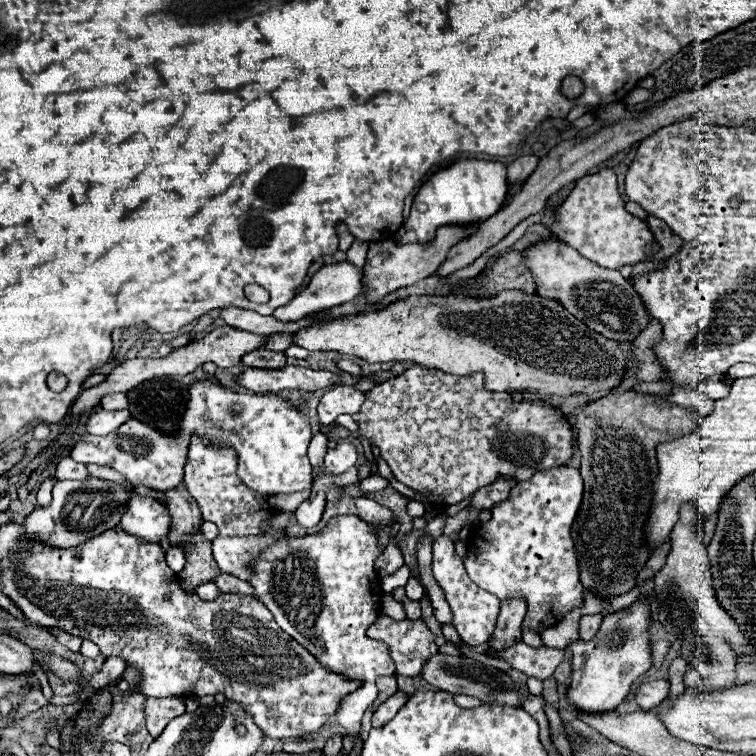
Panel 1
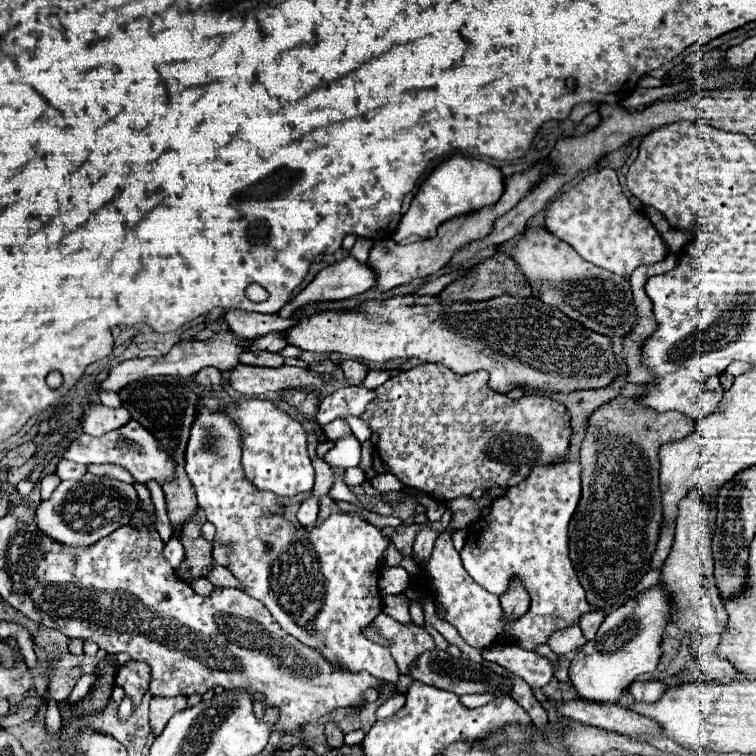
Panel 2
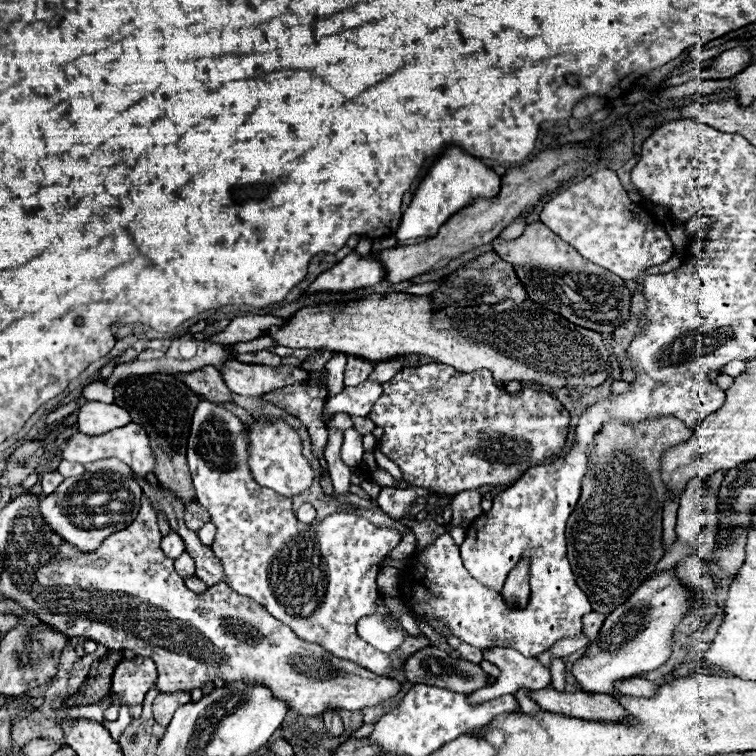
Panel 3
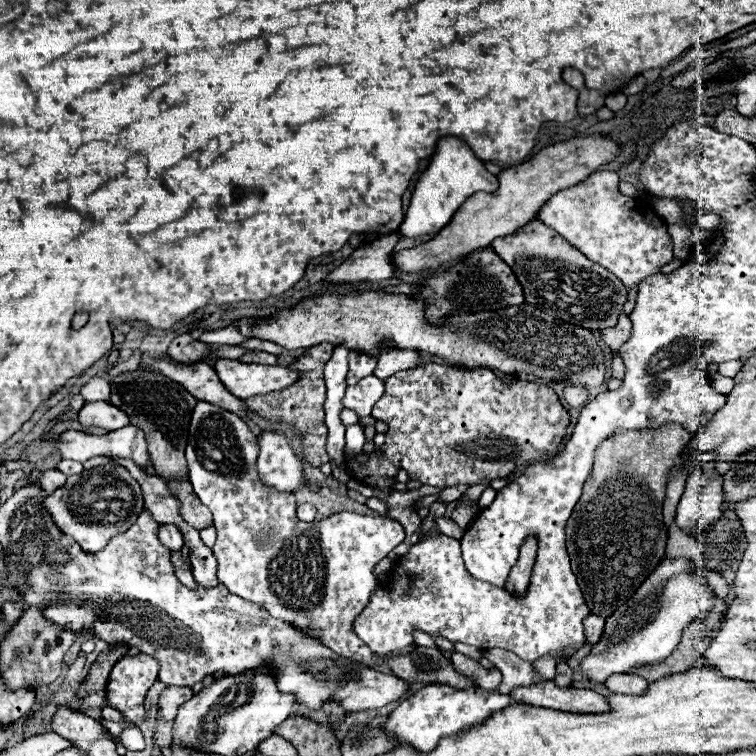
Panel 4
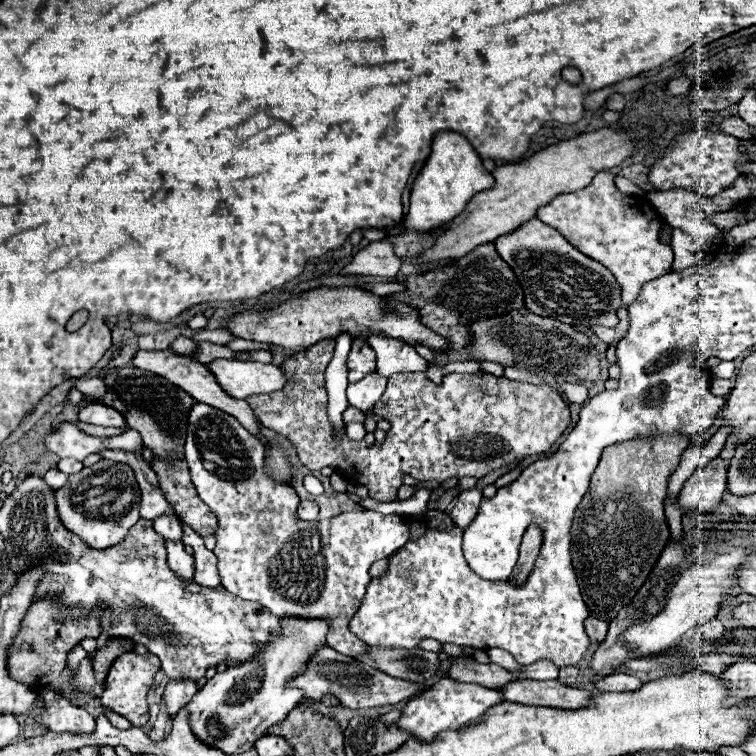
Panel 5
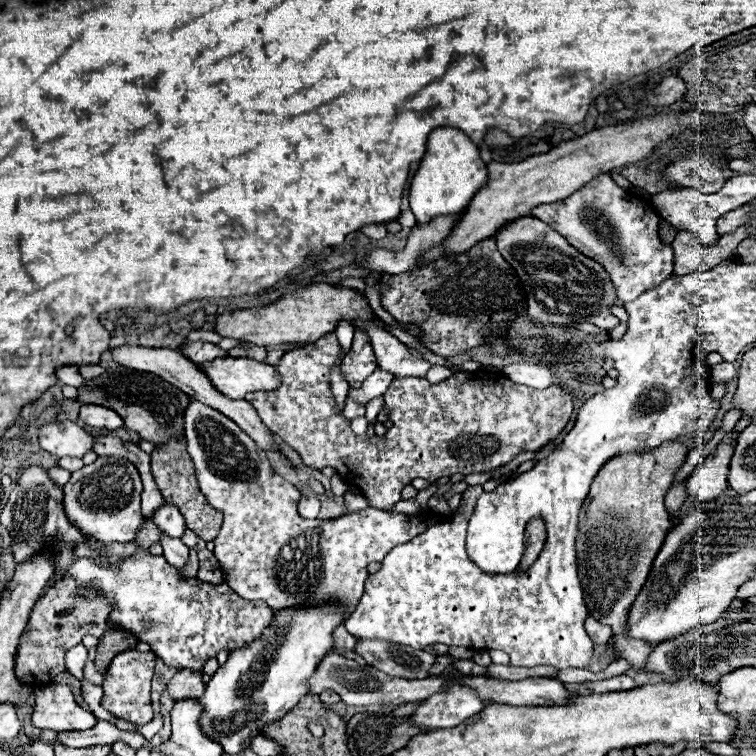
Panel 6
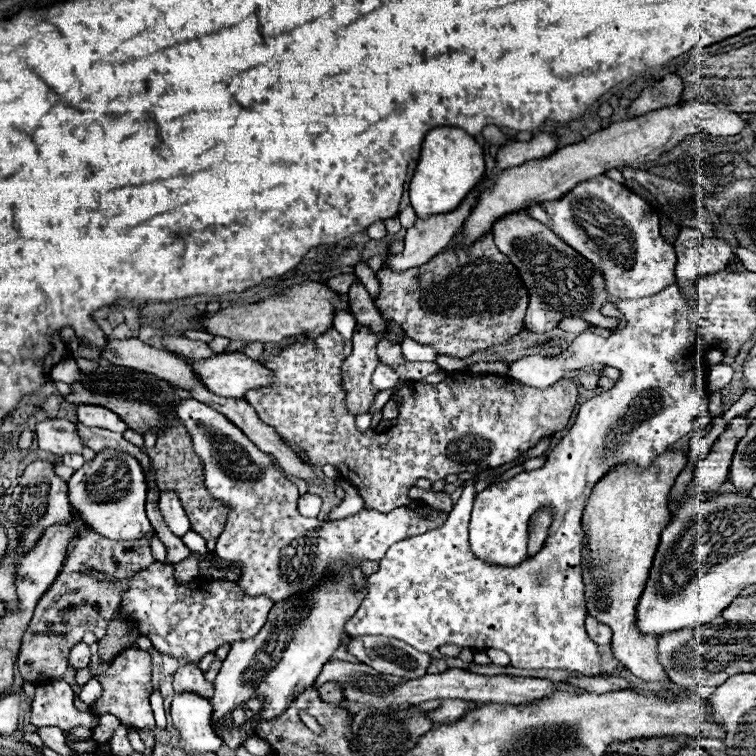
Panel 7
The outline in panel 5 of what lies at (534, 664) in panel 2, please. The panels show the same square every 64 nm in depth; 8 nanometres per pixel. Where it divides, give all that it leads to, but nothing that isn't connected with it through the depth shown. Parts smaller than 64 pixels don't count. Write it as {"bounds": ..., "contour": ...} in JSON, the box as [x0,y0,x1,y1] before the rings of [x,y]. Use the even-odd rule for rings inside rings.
{"bounds":[488,650,522,672],"contour":[[[488,650],[488,656],[490,656],[490,660],[492,660],[492,662],[496,662],[496,664],[504,666],[504,668],[506,668],[506,670],[510,670],[510,672],[516,672],[516,670],[520,670],[520,668],[522,668],[520,664],[516,664],[516,662],[514,662],[514,656],[512,656],[512,654],[508,654],[508,652],[504,652],[504,650]]]}

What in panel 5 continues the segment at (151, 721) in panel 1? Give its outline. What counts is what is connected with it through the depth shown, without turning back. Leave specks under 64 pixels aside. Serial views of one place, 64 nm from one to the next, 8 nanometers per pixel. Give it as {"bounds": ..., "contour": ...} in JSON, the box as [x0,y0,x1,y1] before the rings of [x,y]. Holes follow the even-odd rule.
{"bounds":[164,678,198,716],"contour":[[[184,678],[184,680],[170,680],[166,684],[164,690],[164,700],[166,700],[166,708],[168,714],[174,716],[182,706],[186,706],[190,702],[190,698],[198,692],[198,684],[196,680]]]}

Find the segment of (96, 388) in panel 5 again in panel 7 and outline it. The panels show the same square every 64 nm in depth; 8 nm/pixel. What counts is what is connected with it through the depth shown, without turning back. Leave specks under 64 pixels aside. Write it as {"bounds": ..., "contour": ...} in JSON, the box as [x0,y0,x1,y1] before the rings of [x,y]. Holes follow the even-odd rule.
{"bounds":[50,360,78,384],"contour":[[[62,360],[50,370],[50,376],[52,376],[52,380],[72,384],[72,380],[76,380],[76,376],[78,376],[78,366],[74,360]]]}

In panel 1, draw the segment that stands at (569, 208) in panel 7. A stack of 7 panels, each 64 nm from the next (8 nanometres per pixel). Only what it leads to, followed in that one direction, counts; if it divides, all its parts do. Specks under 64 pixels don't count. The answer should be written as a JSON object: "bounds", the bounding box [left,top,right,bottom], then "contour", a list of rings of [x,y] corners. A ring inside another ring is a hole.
{"bounds":[550,168,656,270],"contour":[[[610,168],[580,178],[568,198],[554,212],[556,224],[550,228],[550,232],[602,268],[620,270],[622,266],[634,266],[654,258],[650,244],[656,242],[656,238],[650,232],[646,220],[626,212],[626,202],[618,192],[616,174]]]}

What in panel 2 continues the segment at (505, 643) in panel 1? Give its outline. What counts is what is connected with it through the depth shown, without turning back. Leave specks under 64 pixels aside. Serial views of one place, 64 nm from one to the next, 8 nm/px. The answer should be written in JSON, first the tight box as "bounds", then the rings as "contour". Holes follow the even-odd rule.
{"bounds":[500,578,530,620],"contour":[[[514,578],[508,586],[508,590],[504,592],[504,596],[500,596],[500,604],[502,604],[502,610],[504,610],[504,616],[508,620],[516,620],[520,618],[528,606],[530,606],[530,596],[522,584],[520,578]]]}

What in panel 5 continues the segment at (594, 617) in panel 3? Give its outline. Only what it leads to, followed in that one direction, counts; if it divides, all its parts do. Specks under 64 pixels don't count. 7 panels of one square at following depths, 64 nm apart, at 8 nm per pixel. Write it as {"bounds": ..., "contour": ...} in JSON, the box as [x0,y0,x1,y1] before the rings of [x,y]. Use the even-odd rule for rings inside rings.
{"bounds":[584,618,608,642],"contour":[[[586,618],[584,622],[584,628],[586,628],[586,634],[590,636],[592,642],[602,642],[608,634],[608,622],[600,622],[598,618]]]}

